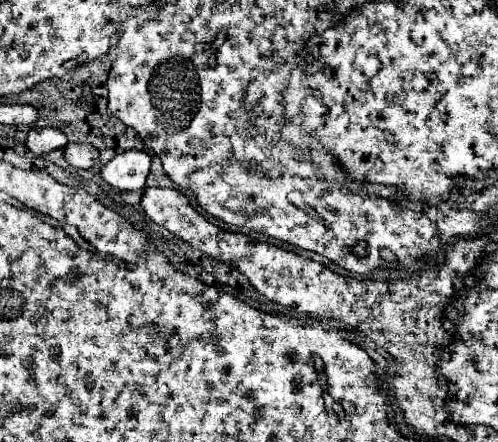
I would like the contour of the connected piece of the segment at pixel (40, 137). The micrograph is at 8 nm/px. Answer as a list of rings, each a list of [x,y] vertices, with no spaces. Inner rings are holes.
[[[33,128],[25,140],[27,148],[35,154],[49,154],[67,146],[67,136],[55,128]]]

